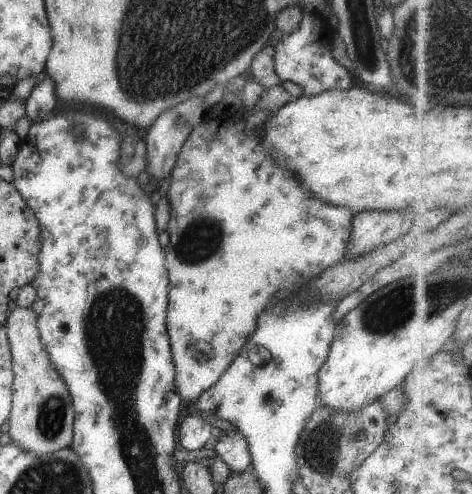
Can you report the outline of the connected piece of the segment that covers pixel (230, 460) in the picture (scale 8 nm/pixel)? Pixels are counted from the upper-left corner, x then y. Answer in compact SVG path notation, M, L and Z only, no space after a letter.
M237 430L223 432L213 449L232 472L243 472L251 462L247 442Z

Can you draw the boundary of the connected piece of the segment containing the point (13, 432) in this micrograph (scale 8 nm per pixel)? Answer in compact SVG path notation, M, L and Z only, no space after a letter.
M17 307L8 312L5 322L12 359L11 409L8 434L13 444L36 456L53 454L70 446L72 441L73 405L67 387L41 344L35 314L30 307Z

